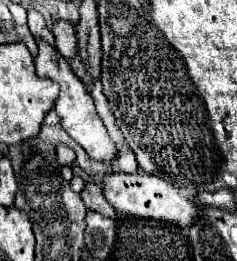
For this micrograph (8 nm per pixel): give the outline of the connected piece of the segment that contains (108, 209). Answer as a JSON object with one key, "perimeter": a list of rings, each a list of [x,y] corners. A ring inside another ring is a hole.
{"perimeter":[[[86,182],[84,190],[80,194],[82,194],[82,202],[86,204],[86,208],[90,208],[94,212],[100,212],[104,216],[116,218],[116,210],[106,202],[106,198],[102,194],[102,188],[96,182]]]}

